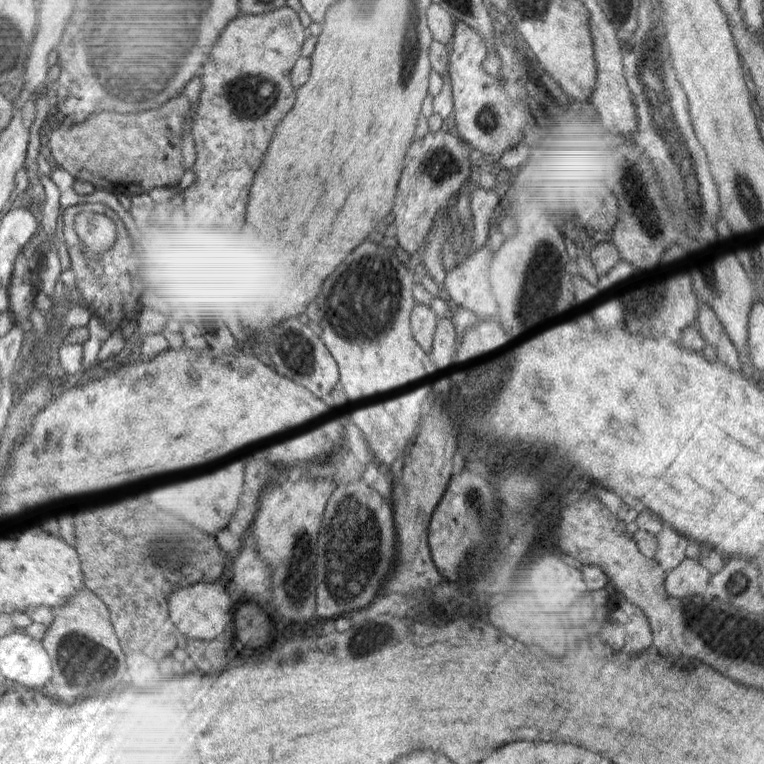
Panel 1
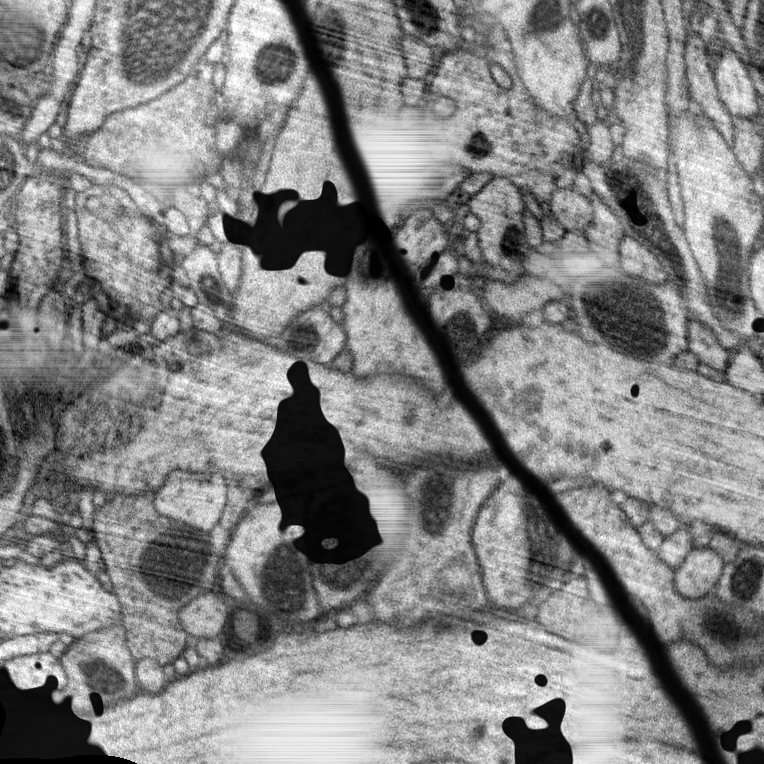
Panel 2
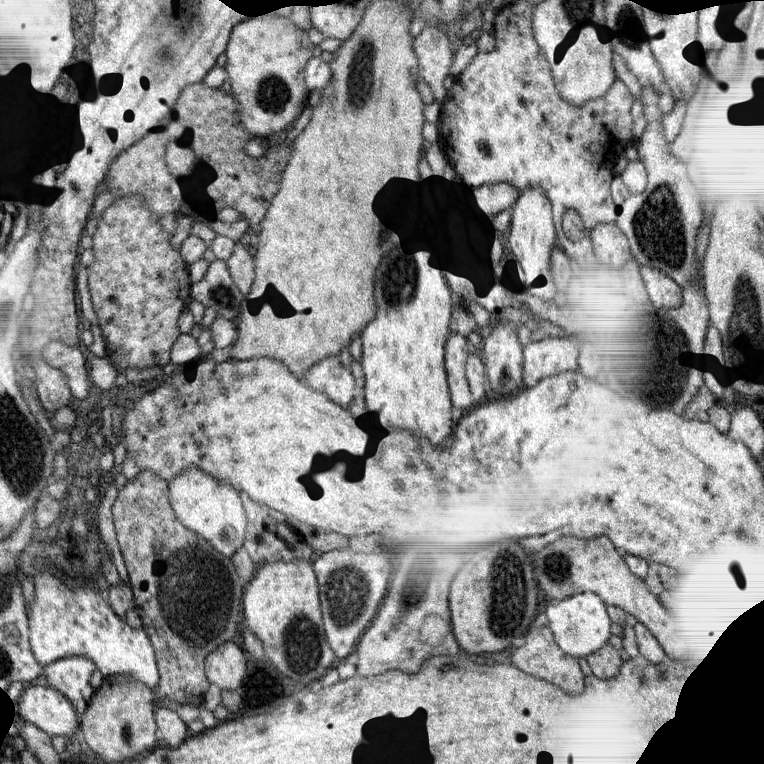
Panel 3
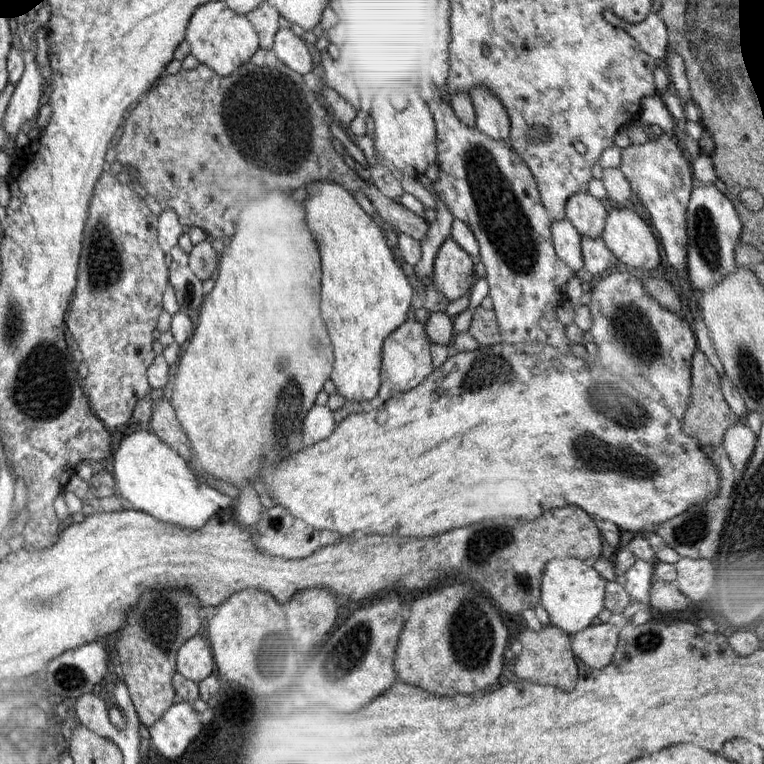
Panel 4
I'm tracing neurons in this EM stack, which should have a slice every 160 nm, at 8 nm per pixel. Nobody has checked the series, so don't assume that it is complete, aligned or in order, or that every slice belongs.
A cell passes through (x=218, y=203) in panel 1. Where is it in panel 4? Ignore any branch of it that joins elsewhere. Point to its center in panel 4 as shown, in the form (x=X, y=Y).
(x=225, y=40)

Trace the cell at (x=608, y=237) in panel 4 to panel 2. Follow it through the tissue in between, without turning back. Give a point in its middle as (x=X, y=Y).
(x=636, y=261)

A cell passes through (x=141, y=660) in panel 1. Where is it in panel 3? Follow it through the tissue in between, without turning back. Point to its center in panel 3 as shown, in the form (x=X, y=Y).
(x=173, y=727)

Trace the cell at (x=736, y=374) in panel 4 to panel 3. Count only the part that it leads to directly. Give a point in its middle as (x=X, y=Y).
(x=740, y=265)

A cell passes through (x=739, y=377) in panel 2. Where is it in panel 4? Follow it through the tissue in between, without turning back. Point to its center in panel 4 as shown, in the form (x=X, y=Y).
(x=739, y=443)

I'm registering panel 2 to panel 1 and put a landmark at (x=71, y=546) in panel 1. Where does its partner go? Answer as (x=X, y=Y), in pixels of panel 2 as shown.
(x=98, y=567)

